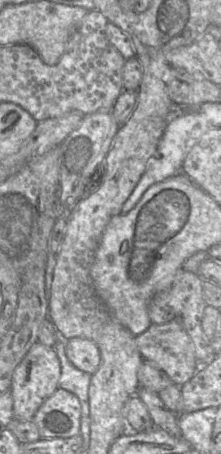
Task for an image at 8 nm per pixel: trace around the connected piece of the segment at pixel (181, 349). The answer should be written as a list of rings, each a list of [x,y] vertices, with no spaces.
[[[177,321],[152,324],[135,341],[142,358],[162,369],[178,386],[188,382],[200,368],[194,344]]]

